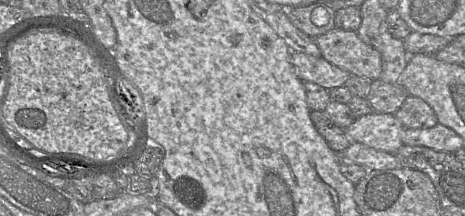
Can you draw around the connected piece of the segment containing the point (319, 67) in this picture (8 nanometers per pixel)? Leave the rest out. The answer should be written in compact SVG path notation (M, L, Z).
M292 53L292 64L303 82L314 82L327 90L345 86L351 74L322 56L315 57L305 53Z

